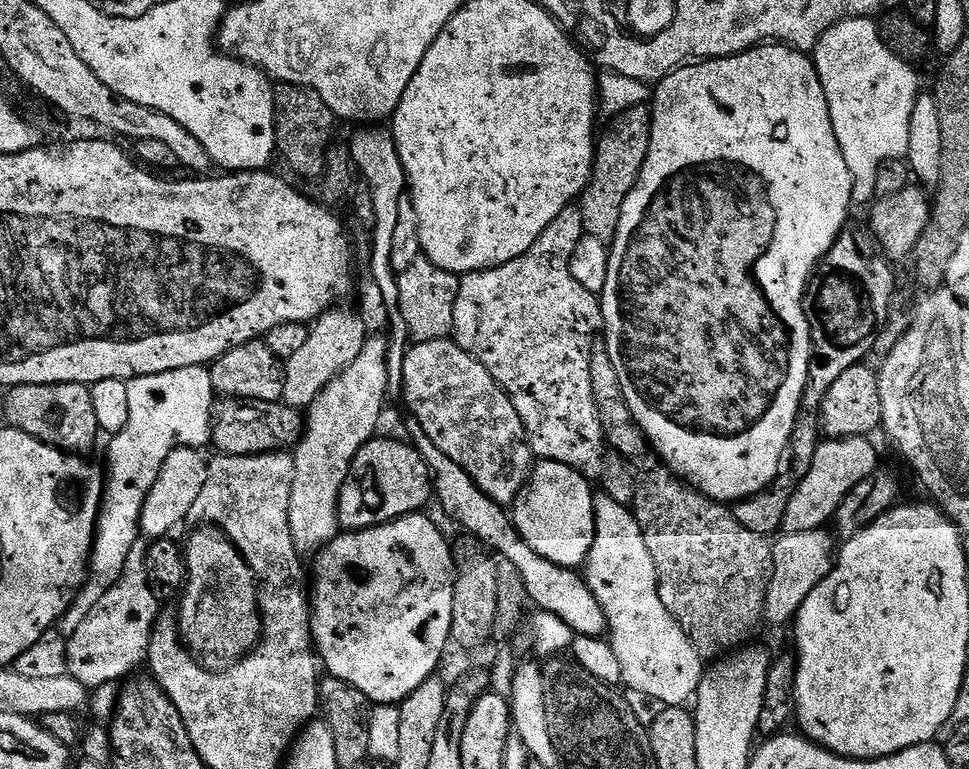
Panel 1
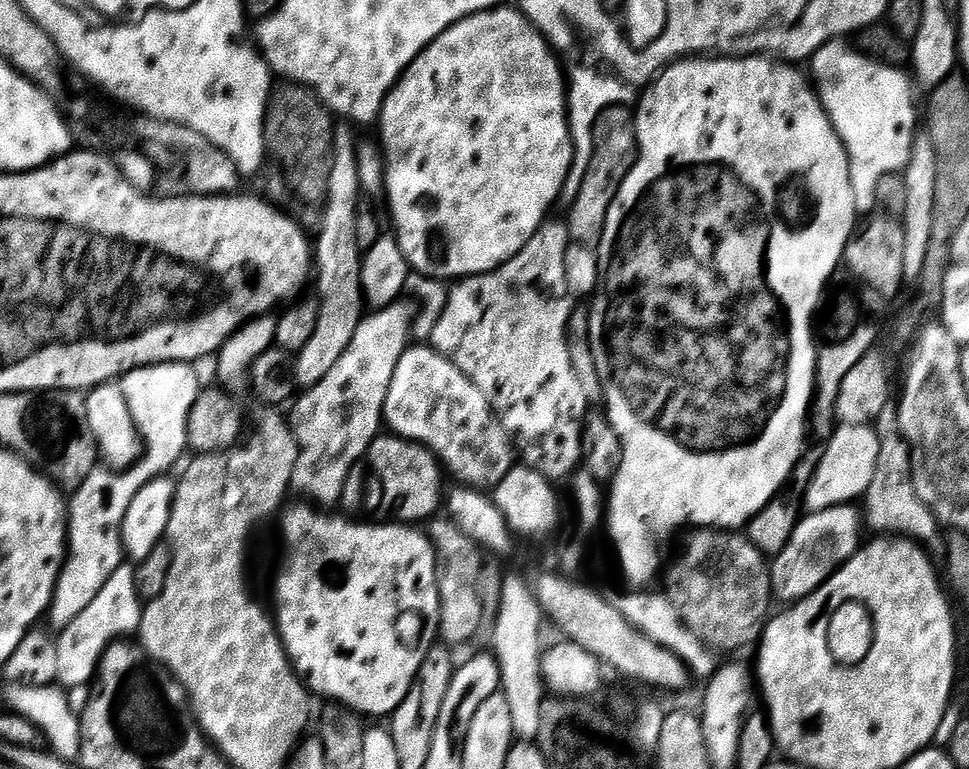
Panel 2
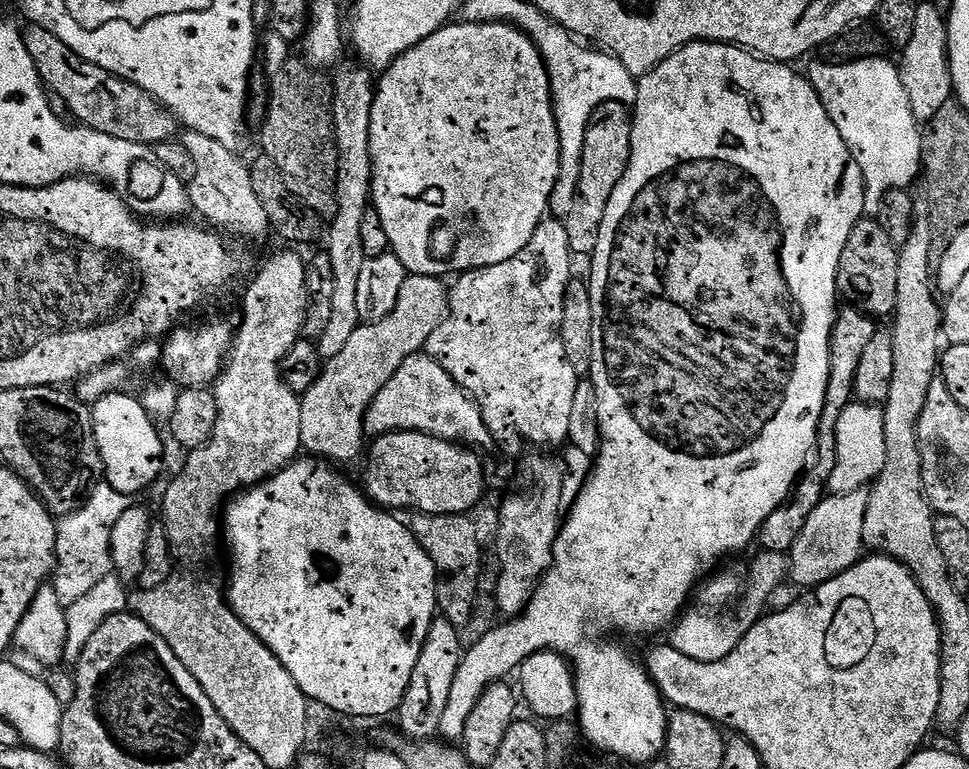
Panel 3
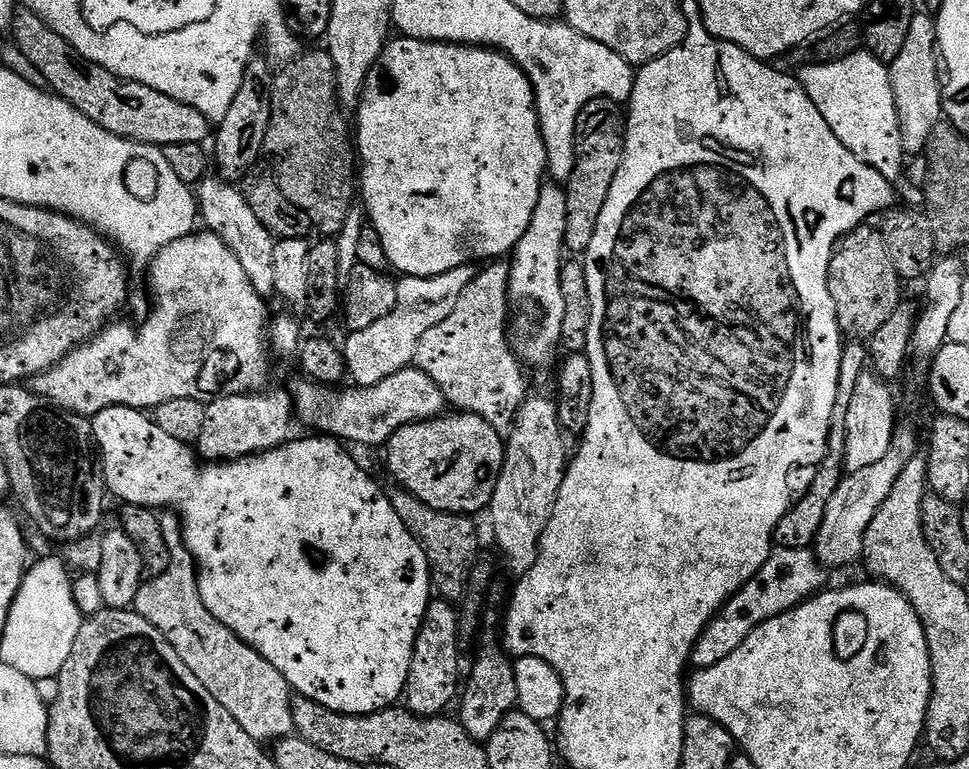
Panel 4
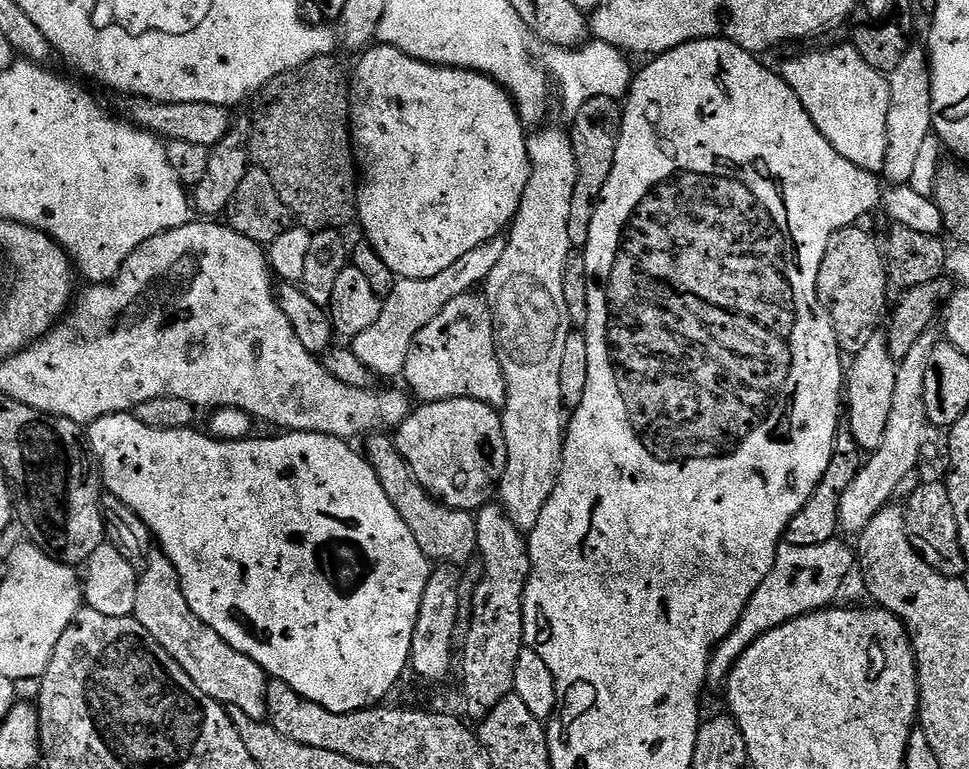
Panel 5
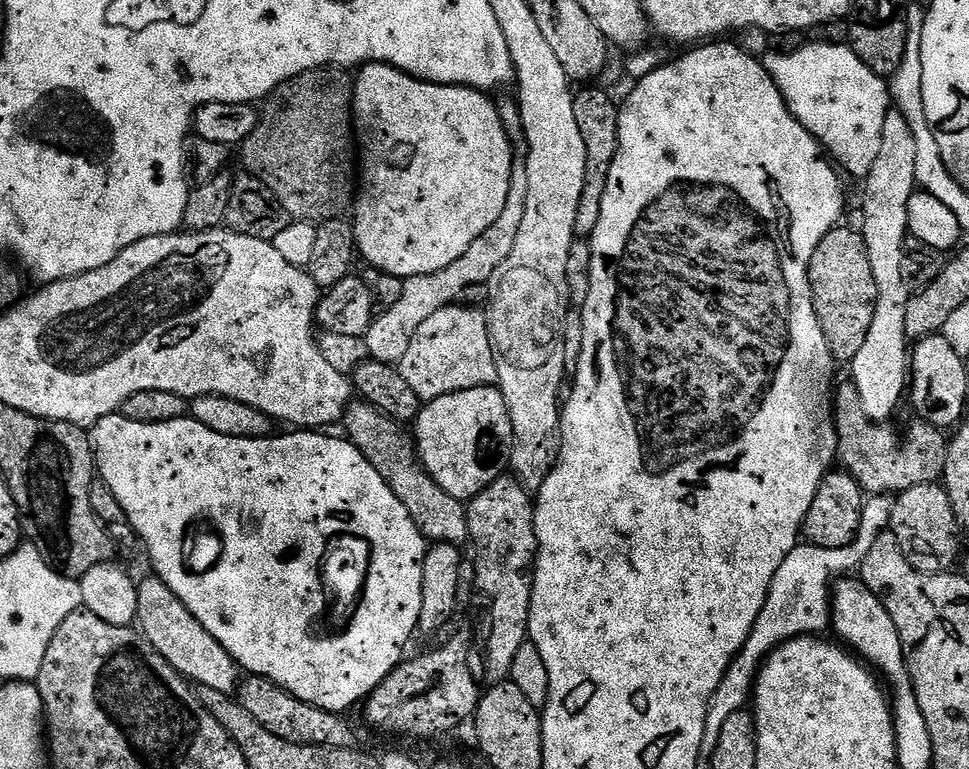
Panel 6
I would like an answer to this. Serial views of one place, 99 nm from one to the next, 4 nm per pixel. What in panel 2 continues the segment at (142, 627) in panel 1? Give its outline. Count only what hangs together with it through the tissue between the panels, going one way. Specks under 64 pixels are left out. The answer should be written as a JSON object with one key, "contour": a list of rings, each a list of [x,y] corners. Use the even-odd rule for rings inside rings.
{"contour":[[[131,563],[121,564],[106,580],[94,600],[72,620],[70,625],[59,631],[55,644],[57,683],[61,687],[69,689],[78,685],[87,685],[99,669],[100,659],[109,644],[139,631],[143,603],[137,590],[136,576],[144,576],[144,572],[140,568],[135,570]]]}

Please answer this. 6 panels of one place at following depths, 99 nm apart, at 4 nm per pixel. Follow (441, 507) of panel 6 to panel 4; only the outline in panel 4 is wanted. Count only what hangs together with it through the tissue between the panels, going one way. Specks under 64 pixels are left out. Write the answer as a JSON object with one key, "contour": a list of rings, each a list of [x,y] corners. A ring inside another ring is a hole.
{"contour":[[[399,486],[389,487],[387,493],[390,506],[394,506],[394,514],[402,518],[402,526],[410,530],[410,534],[426,554],[432,574],[432,586],[438,593],[439,599],[449,602],[463,600],[472,568],[478,559],[475,519],[472,516],[436,512],[418,498],[414,498],[414,494]]]}

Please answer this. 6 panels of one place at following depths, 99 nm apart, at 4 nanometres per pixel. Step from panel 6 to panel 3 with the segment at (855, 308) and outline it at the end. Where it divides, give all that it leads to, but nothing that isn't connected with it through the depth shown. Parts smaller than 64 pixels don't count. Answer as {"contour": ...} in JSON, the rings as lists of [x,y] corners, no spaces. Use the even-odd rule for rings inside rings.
{"contour":[[[861,218],[850,230],[850,238],[846,238],[846,250],[842,250],[842,258],[836,275],[836,290],[844,296],[849,305],[860,309],[866,316],[881,318],[891,317],[896,311],[898,302],[898,245],[890,238],[879,219]]]}

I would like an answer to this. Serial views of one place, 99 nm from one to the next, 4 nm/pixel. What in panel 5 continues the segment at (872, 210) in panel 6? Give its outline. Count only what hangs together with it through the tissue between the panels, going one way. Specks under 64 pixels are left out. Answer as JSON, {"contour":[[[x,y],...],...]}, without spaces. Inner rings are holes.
{"contour":[[[909,47],[907,54],[894,66],[892,72],[887,73],[888,89],[890,90],[890,110],[886,118],[888,127],[888,145],[886,146],[886,162],[882,173],[883,179],[889,180],[889,185],[904,186],[907,185],[910,174],[914,174],[914,166],[918,159],[918,154],[922,150],[922,142],[933,135],[932,130],[932,79],[930,77],[930,65],[928,62],[928,53],[923,47]],[[880,334],[870,338],[870,342],[866,342],[851,360],[846,372],[846,427],[852,433],[853,442],[865,453],[872,454],[885,437],[898,362],[890,354],[887,339]]]}

